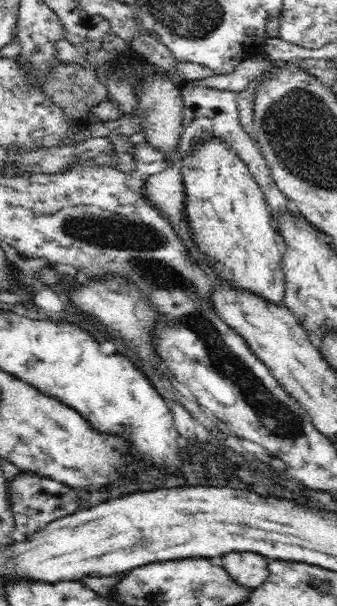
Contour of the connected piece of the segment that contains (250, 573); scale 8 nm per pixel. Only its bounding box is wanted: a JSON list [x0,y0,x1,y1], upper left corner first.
[222,552,267,588]

